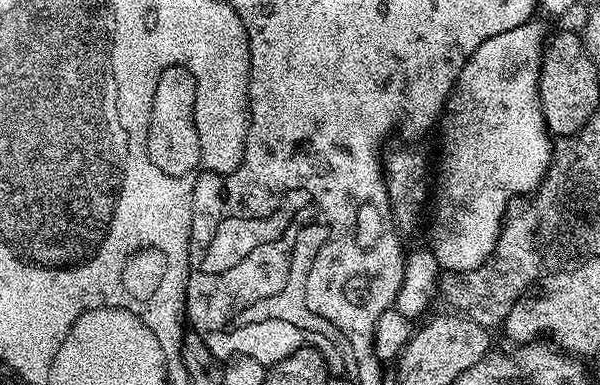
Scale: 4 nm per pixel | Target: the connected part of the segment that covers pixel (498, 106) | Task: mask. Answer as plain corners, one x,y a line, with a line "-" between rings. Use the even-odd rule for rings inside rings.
537,20
524,22
519,28
511,28
511,32
499,32
499,36
483,40
459,72
439,126
441,159
437,170
435,166
435,185
431,190
433,219
429,222
427,246
442,271
467,272
484,264
497,247
501,224
511,203
532,194
547,172
553,142
539,100
539,76
546,41
547,33

